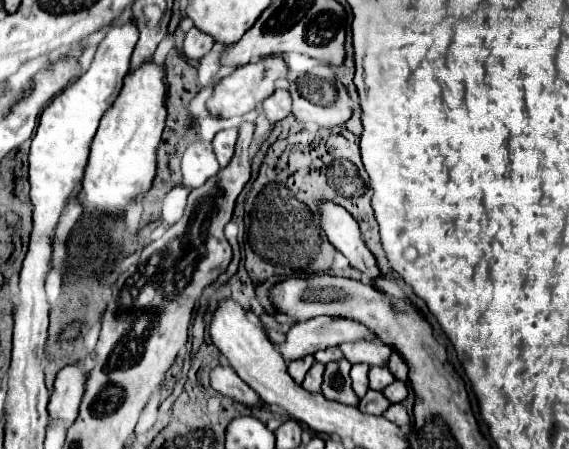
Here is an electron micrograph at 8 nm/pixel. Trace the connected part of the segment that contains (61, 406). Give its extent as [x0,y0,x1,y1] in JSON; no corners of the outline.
[49,365,87,419]

